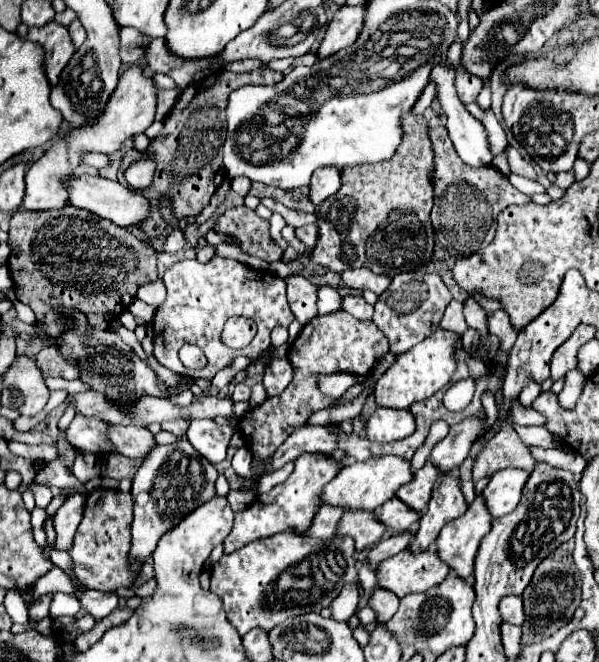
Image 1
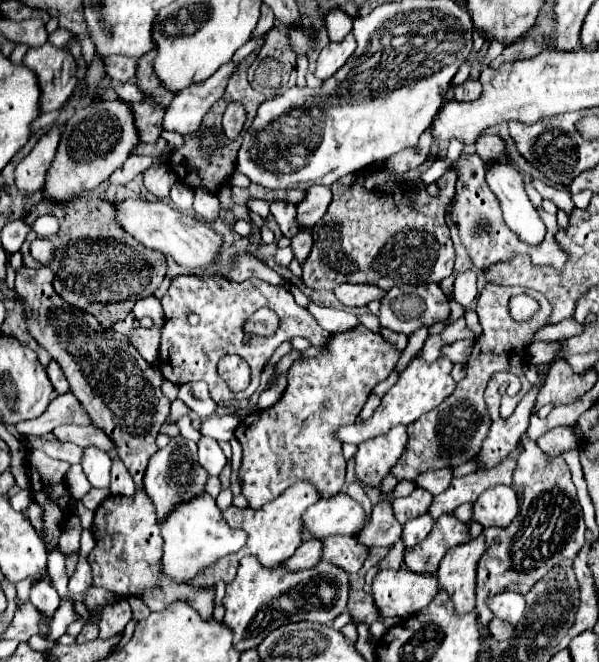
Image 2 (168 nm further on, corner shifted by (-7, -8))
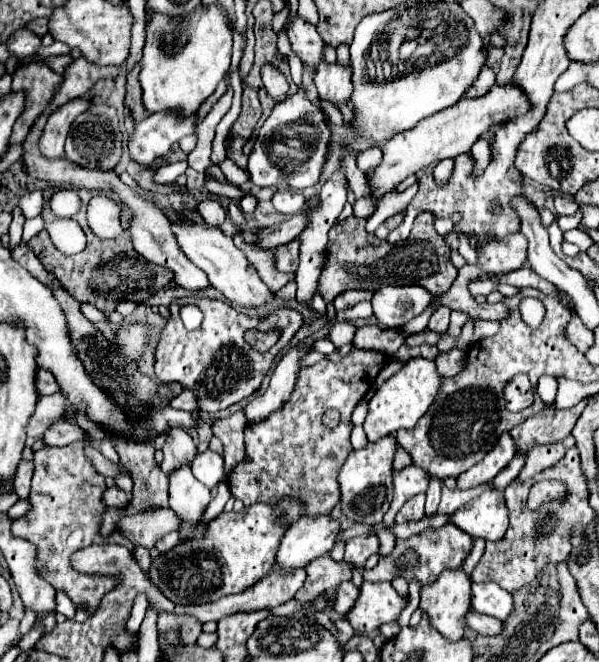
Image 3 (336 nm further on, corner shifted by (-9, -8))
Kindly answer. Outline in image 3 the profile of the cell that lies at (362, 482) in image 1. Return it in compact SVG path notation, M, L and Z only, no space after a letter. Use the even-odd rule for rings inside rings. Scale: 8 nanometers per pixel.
M319 515L317 519L299 519L281 539L275 569L291 573L305 569L313 559L329 553L339 533L339 523L333 517Z

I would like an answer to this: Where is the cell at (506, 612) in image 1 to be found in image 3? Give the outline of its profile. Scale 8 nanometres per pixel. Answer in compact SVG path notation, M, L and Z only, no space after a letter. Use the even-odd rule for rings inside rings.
M473 583L471 609L503 621L509 617L509 611L513 611L513 597L509 591L497 587L497 583Z

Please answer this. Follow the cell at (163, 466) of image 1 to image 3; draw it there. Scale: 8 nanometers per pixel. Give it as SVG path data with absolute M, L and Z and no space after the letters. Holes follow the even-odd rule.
M171 427L167 431L167 439L163 445L163 465L161 471L165 475L171 475L173 469L181 467L181 463L191 463L195 459L195 443L191 435L181 427Z

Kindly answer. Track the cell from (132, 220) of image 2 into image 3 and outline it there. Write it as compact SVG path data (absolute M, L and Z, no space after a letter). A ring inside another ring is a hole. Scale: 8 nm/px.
M183 221L183 225L173 223L173 233L177 235L177 243L181 245L183 253L199 269L203 269L207 273L209 283L217 291L221 291L229 301L253 309L253 307L261 307L261 305L265 305L265 303L269 303L273 299L273 291L261 281L255 267L247 261L245 253L239 247L235 247L233 239L223 235L219 229L201 227L201 225L195 225L193 221Z

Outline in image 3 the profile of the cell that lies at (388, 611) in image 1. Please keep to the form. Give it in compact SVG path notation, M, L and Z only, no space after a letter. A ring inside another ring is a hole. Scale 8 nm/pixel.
M351 581L339 583L339 587L337 587L337 591L335 591L335 599L333 599L333 609L335 609L335 613L337 613L339 617L343 617L343 615L349 611L349 607L353 607L357 595L359 595L359 589L357 589Z

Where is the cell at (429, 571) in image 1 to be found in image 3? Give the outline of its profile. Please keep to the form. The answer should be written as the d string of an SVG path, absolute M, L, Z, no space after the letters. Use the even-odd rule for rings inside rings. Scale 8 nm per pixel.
M365 581L359 589L359 597L345 619L359 633L379 629L383 623L395 621L405 609L407 601L397 595L391 583L369 583Z

